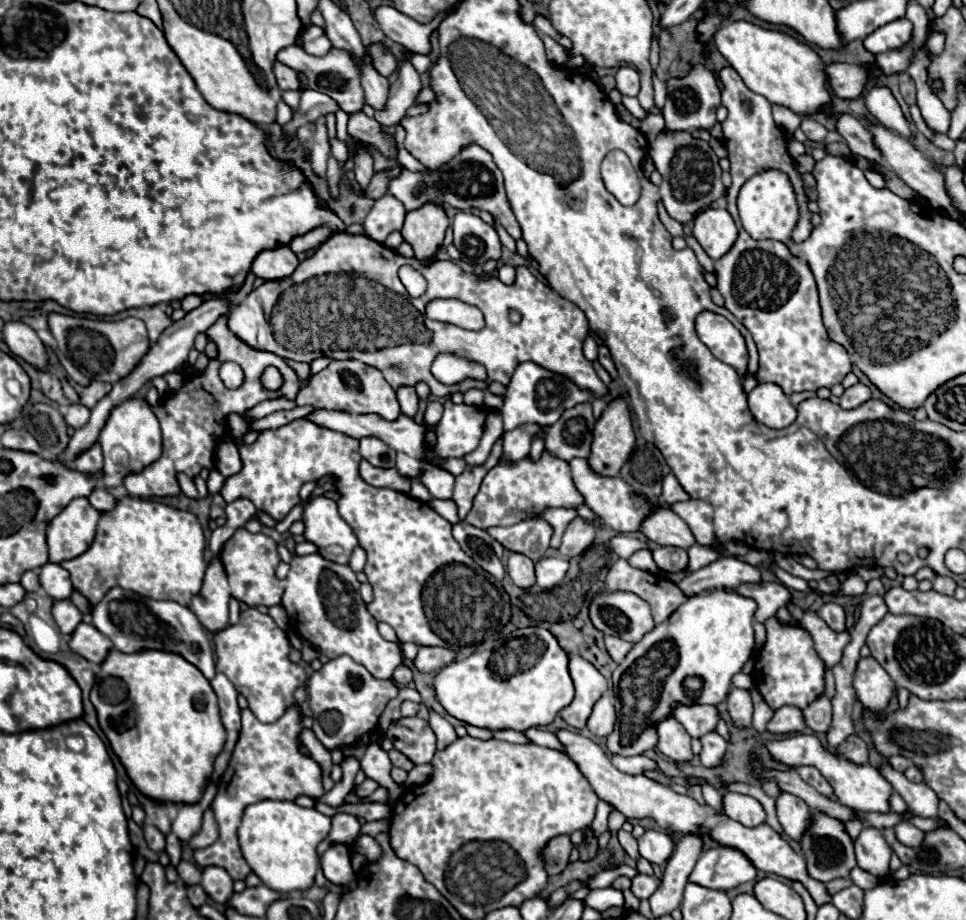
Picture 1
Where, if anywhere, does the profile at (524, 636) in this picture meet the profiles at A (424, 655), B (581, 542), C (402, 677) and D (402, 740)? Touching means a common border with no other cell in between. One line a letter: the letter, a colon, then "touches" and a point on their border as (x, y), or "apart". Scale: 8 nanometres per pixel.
A: touches (445, 666)
B: apart
C: apart
D: apart

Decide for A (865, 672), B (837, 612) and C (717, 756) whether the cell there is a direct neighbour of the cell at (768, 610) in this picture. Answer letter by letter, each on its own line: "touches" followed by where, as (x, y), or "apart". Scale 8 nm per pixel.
A: apart
B: apart
C: apart

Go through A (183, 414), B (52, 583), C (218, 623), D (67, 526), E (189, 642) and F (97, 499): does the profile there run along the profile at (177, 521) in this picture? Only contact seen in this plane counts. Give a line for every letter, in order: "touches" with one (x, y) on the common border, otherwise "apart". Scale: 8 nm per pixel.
A: touches (139, 496)
B: touches (69, 575)
C: touches (200, 587)
D: touches (89, 546)
E: touches (140, 596)
F: touches (113, 508)

